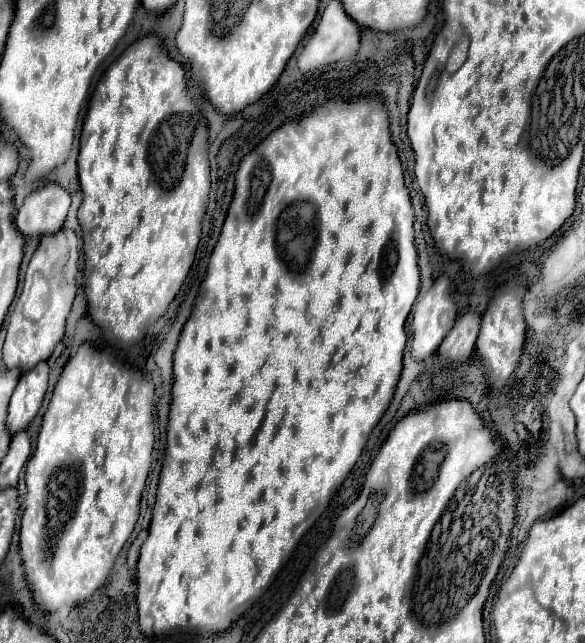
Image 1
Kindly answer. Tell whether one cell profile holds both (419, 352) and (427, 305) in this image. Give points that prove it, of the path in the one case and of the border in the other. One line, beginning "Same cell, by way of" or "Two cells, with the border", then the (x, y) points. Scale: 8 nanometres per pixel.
Same cell, by way of (420, 337)

